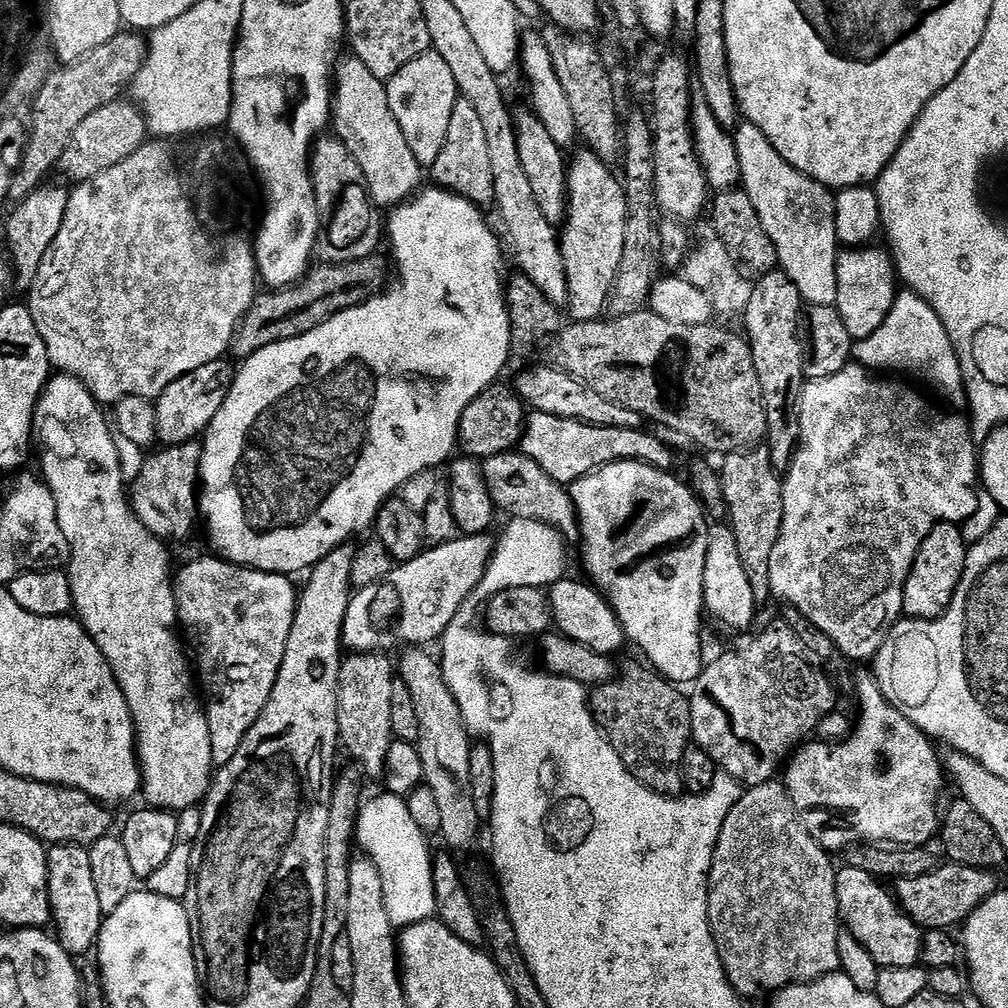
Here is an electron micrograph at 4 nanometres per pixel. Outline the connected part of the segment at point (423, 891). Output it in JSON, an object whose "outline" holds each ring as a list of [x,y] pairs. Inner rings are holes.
{"outline":[[[389,792],[382,793],[370,801],[363,803],[357,817],[358,844],[376,864],[378,874],[382,878],[382,890],[386,898],[386,914],[390,914],[393,928],[403,930],[412,924],[420,924],[423,920],[431,920],[436,916],[436,898],[434,892],[434,878],[432,877],[433,849],[428,849],[429,837],[417,826],[407,801],[403,797]]]}

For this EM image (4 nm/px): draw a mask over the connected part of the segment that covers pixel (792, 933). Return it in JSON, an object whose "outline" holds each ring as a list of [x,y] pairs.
{"outline":[[[773,778],[761,785],[749,787],[740,797],[740,801],[726,814],[726,822],[722,822],[722,834],[718,834],[718,842],[714,850],[714,858],[710,862],[708,870],[708,921],[710,930],[714,934],[714,942],[718,946],[718,954],[722,958],[722,966],[726,970],[726,978],[734,986],[734,990],[742,998],[748,996],[760,996],[777,992],[779,988],[785,988],[791,984],[805,984],[814,982],[831,972],[840,971],[840,959],[838,958],[838,938],[842,931],[840,923],[840,911],[838,910],[838,890],[836,889],[837,865],[832,865],[833,857],[829,855],[811,834],[804,829],[800,821],[800,815],[796,813],[796,807],[788,797],[787,783]]]}

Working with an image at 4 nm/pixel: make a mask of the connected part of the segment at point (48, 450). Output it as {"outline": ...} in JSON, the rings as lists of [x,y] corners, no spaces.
{"outline":[[[53,375],[36,403],[34,417],[34,440],[38,452],[40,448],[39,475],[52,491],[58,526],[62,526],[62,534],[66,534],[72,551],[66,571],[72,587],[75,615],[90,638],[94,638],[98,650],[102,650],[106,662],[110,662],[110,670],[130,706],[132,723],[136,725],[136,755],[142,777],[142,796],[148,799],[145,801],[151,807],[179,814],[197,807],[212,786],[214,765],[210,754],[208,713],[198,695],[190,660],[177,632],[176,589],[173,573],[168,573],[169,545],[150,534],[134,514],[124,475],[120,473],[114,428],[103,411],[100,401],[95,400],[78,378]]]}

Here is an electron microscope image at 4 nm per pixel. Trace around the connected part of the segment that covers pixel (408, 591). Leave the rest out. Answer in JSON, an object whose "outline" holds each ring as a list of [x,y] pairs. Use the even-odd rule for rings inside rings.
{"outline":[[[487,535],[464,536],[449,542],[437,544],[420,553],[410,562],[393,567],[392,572],[382,582],[374,586],[359,589],[353,595],[350,606],[346,610],[344,623],[344,648],[353,653],[378,652],[391,653],[391,648],[401,646],[428,646],[431,640],[439,641],[450,622],[460,612],[460,607],[475,593],[488,562],[494,551],[493,541]]]}

